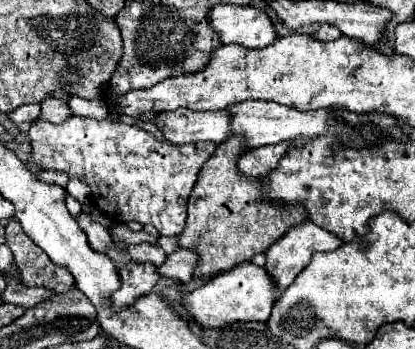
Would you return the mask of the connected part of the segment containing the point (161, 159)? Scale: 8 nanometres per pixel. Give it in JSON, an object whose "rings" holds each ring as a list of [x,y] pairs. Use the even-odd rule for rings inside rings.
{"rings":[[[70,117],[60,125],[34,121],[28,137],[36,165],[84,181],[92,189],[92,199],[108,199],[116,221],[150,223],[160,235],[168,237],[182,233],[190,191],[202,165],[218,147],[216,143],[170,145],[136,125],[88,117]],[[94,187],[100,191],[94,191]]]}

